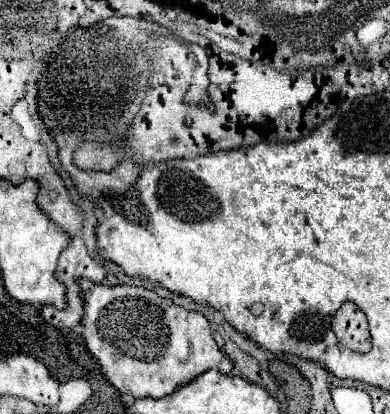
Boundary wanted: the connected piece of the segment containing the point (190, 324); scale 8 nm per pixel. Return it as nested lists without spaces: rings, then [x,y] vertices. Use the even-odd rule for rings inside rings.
[[[85,278],[79,280],[79,286],[85,302],[85,344],[99,360],[105,378],[121,394],[129,394],[133,398],[163,398],[211,368],[231,374],[233,362],[219,350],[203,314],[177,306],[173,300],[161,298],[139,286],[109,288]]]

